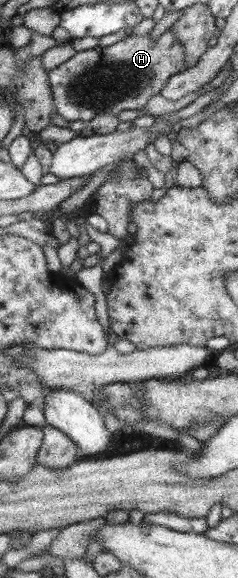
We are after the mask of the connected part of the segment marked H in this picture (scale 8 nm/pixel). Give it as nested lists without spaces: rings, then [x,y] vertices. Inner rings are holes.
[[[171,29],[166,30],[156,39],[146,35],[129,35],[114,45],[103,47],[98,45],[93,49],[76,52],[67,62],[61,63],[53,70],[48,71],[53,98],[55,98],[55,109],[67,120],[93,120],[101,114],[112,114],[118,116],[123,110],[143,109],[147,102],[164,91],[164,86],[169,82],[171,76],[180,73],[186,68],[186,56],[184,45],[176,37]]]

